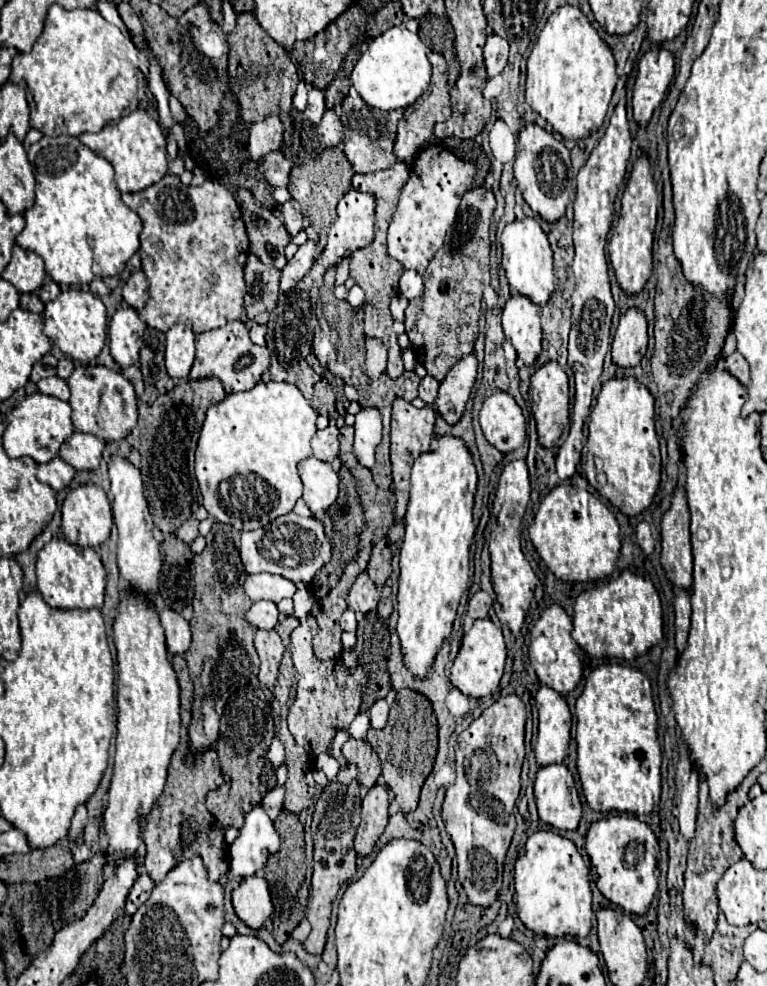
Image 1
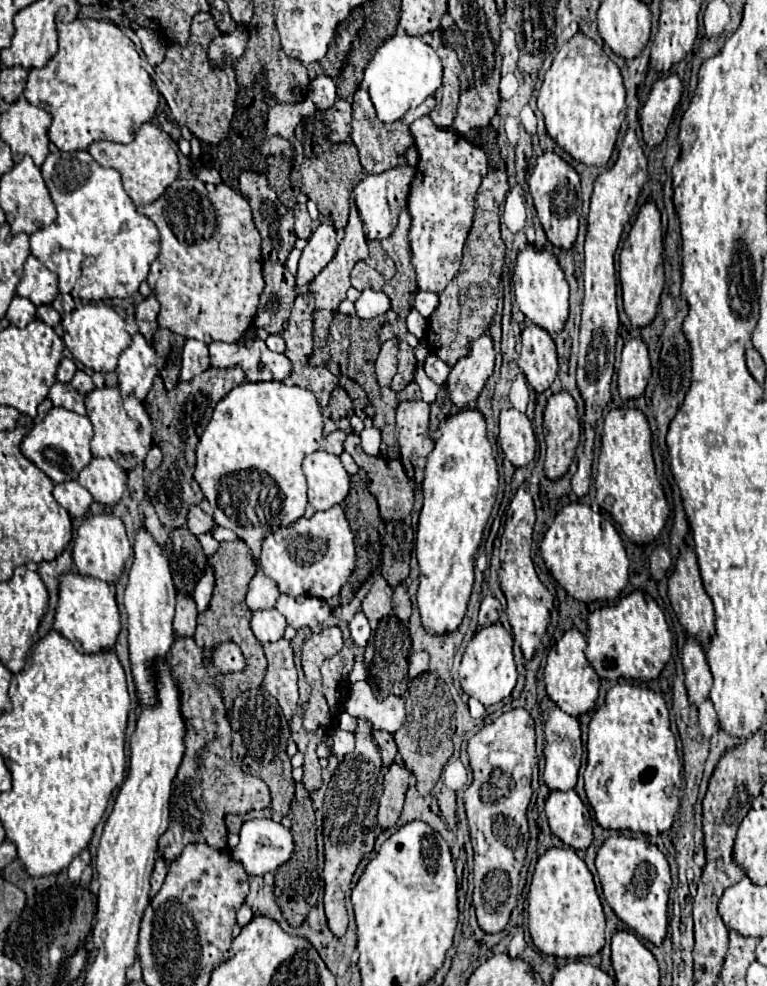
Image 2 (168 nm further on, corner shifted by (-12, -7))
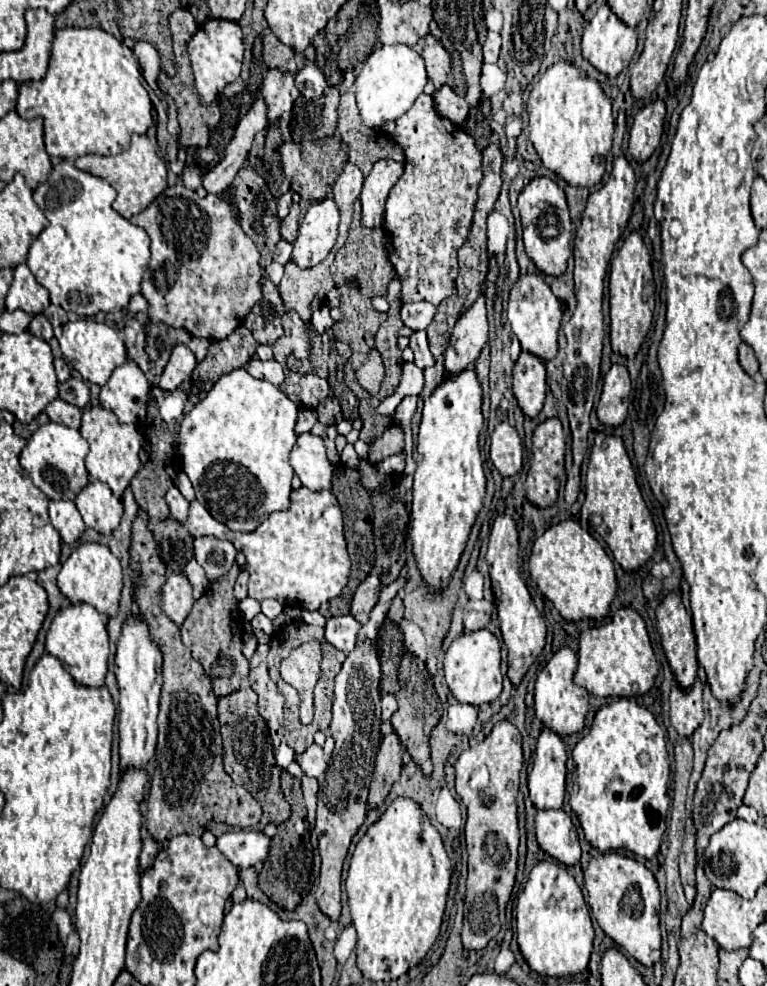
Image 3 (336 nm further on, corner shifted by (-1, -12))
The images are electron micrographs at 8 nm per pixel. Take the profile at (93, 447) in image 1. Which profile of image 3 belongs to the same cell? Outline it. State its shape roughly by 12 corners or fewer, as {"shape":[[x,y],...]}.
{"shape":[[91,480],[75,498],[87,528],[111,534],[123,504]]}

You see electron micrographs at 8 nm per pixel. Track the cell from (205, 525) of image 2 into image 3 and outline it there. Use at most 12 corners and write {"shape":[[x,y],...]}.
{"shape":[[171,486],[167,490],[167,504],[171,516],[185,522],[189,502]]}

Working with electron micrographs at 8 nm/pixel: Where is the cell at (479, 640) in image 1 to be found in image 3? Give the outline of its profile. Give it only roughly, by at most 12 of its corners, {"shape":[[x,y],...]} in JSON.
{"shape":[[489,630],[465,632],[443,658],[461,704],[497,700],[501,644]]}

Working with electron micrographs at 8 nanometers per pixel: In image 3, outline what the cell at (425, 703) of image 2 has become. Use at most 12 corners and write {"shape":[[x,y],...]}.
{"shape":[[419,656],[399,666],[393,730],[423,774],[431,774],[429,734],[441,710]]}

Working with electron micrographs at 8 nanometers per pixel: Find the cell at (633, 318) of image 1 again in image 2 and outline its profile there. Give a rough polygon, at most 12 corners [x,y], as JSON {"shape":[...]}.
{"shape":[[628,339],[618,369],[618,391],[632,399],[652,375],[648,345]]}

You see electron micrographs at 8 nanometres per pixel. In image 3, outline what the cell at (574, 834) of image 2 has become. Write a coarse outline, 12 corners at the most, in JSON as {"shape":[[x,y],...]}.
{"shape":[[539,810],[539,848],[557,862],[581,860],[577,832],[563,810]]}

